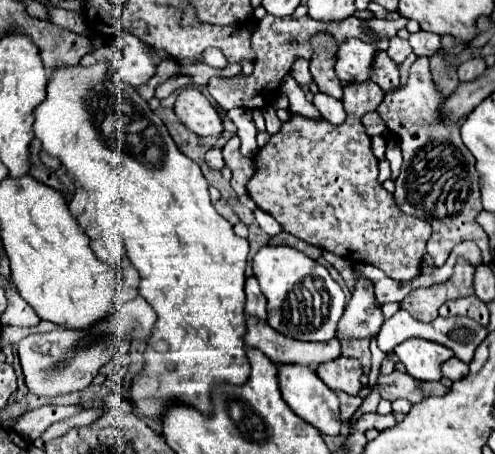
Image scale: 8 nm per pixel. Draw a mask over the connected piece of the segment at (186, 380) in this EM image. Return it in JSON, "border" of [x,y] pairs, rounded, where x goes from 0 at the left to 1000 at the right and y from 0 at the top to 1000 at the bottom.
{"border":[[[218,137],[117,145],[105,154],[93,216],[69,247],[69,300],[85,313],[85,335],[117,348],[149,405],[182,423],[198,498],[206,458],[222,458],[218,467],[226,467],[230,493],[246,498],[259,568],[283,599],[283,648],[319,692],[319,709],[291,775],[291,819],[271,833],[263,859],[283,912],[319,925],[339,885],[372,885],[420,907],[428,899],[428,846],[448,837],[489,846],[505,824],[489,749],[497,731],[493,595],[501,529],[477,520],[469,493],[432,463],[420,401],[404,366],[360,330],[331,269],[303,242],[279,198],[251,181],[226,181],[218,159]]]}

